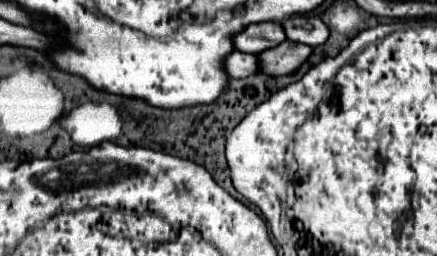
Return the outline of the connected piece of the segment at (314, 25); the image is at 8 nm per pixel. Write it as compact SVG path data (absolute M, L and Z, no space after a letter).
M295 16L283 20L283 28L291 42L321 46L329 38L329 26L317 16Z

